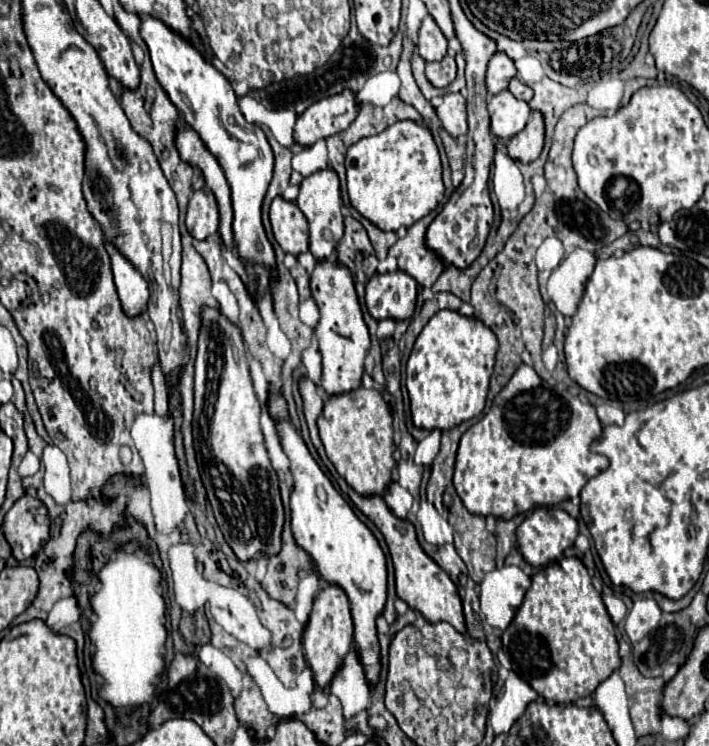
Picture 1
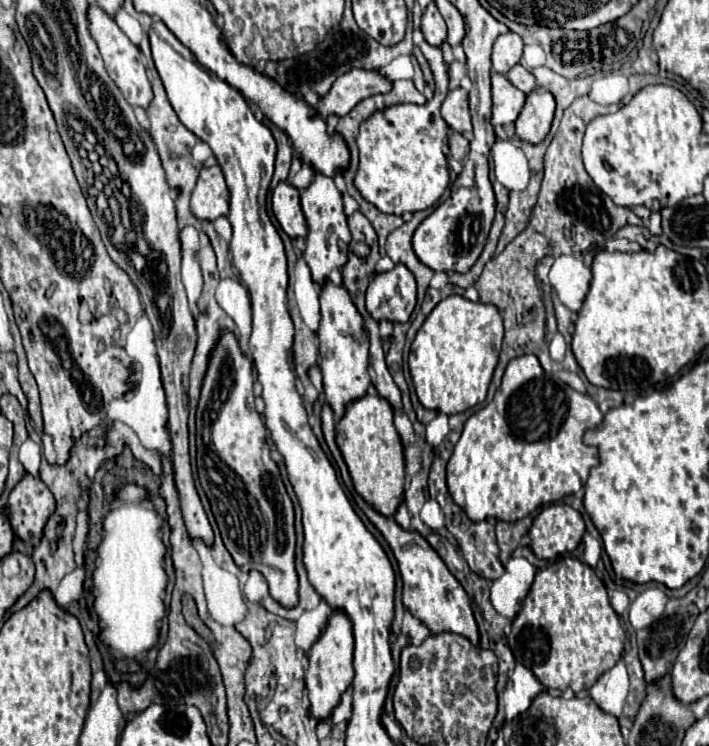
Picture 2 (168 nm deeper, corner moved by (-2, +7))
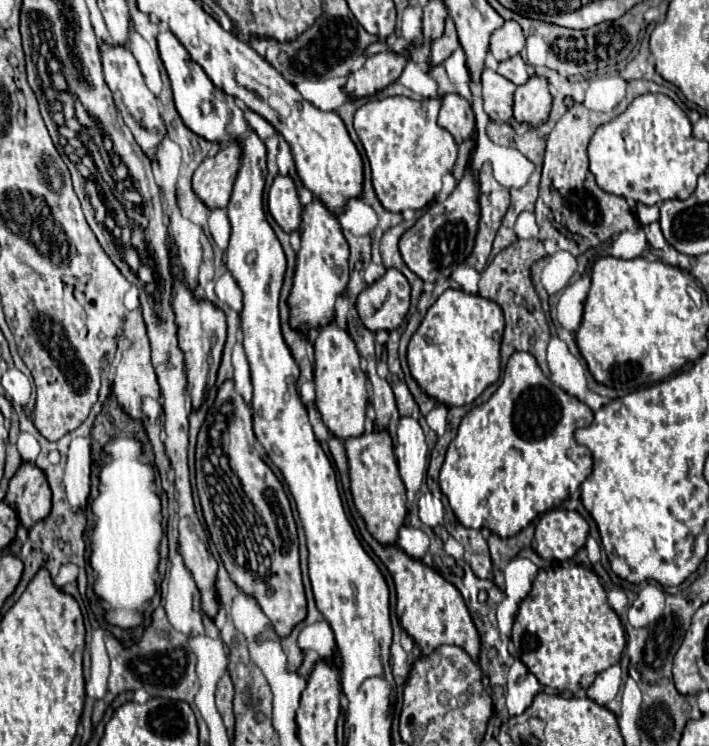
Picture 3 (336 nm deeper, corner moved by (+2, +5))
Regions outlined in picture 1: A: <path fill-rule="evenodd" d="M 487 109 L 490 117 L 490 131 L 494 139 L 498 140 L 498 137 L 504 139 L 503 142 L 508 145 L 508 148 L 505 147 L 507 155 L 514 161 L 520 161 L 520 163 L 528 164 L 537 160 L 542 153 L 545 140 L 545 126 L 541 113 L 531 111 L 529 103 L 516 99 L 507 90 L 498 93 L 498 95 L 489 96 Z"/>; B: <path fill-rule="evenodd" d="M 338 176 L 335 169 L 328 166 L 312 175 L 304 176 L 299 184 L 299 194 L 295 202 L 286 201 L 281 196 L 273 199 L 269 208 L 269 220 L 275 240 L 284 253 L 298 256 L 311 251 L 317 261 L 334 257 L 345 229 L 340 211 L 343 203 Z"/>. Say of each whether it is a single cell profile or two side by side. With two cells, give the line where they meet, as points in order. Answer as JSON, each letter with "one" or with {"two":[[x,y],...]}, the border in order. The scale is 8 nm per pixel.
{"A":{"two":[[533,111],[527,118],[527,123],[505,141]]},"B":{"two":[[295,202],[296,207],[308,223],[309,250]]}}

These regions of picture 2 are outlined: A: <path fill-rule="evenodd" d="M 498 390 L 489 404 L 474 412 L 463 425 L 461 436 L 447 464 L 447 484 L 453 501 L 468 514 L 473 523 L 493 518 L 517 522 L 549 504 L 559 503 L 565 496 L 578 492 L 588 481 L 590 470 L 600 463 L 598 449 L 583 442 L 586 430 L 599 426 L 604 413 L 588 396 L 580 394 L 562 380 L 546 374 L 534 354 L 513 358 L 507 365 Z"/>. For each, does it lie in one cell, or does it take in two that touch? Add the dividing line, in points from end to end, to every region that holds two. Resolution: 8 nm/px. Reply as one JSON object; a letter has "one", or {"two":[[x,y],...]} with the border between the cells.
{"A":"one"}

